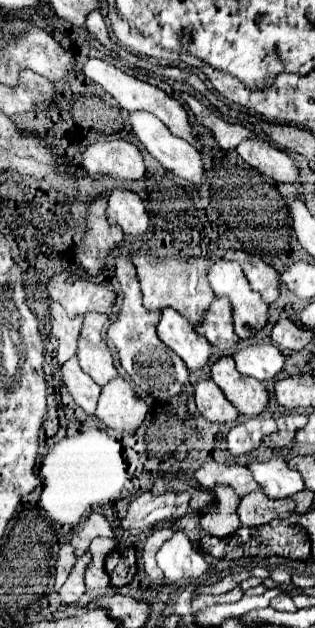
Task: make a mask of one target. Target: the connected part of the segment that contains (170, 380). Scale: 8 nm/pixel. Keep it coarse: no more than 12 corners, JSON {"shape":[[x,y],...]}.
{"shape":[[116,258],[122,310],[108,328],[120,364],[148,396],[168,400],[188,368],[158,338],[130,258]]}

